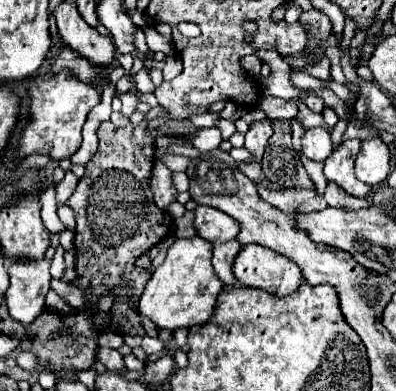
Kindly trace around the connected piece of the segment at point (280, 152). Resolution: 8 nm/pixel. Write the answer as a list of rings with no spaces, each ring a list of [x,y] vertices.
[[[276,119],[272,121],[274,135],[270,137],[264,159],[262,159],[262,171],[270,181],[278,181],[284,187],[296,185],[300,187],[314,187],[312,179],[308,177],[300,157],[296,155],[292,147],[292,127],[288,119]]]

